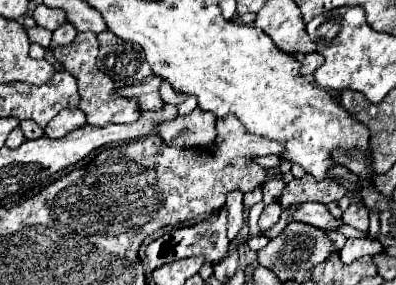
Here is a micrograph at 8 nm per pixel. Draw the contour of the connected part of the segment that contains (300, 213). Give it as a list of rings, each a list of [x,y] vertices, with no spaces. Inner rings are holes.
[[[303,203],[301,207],[293,207],[293,211],[283,211],[279,219],[281,229],[291,221],[301,221],[301,223],[319,227],[323,231],[335,231],[343,225],[343,221],[335,219],[323,203]]]

